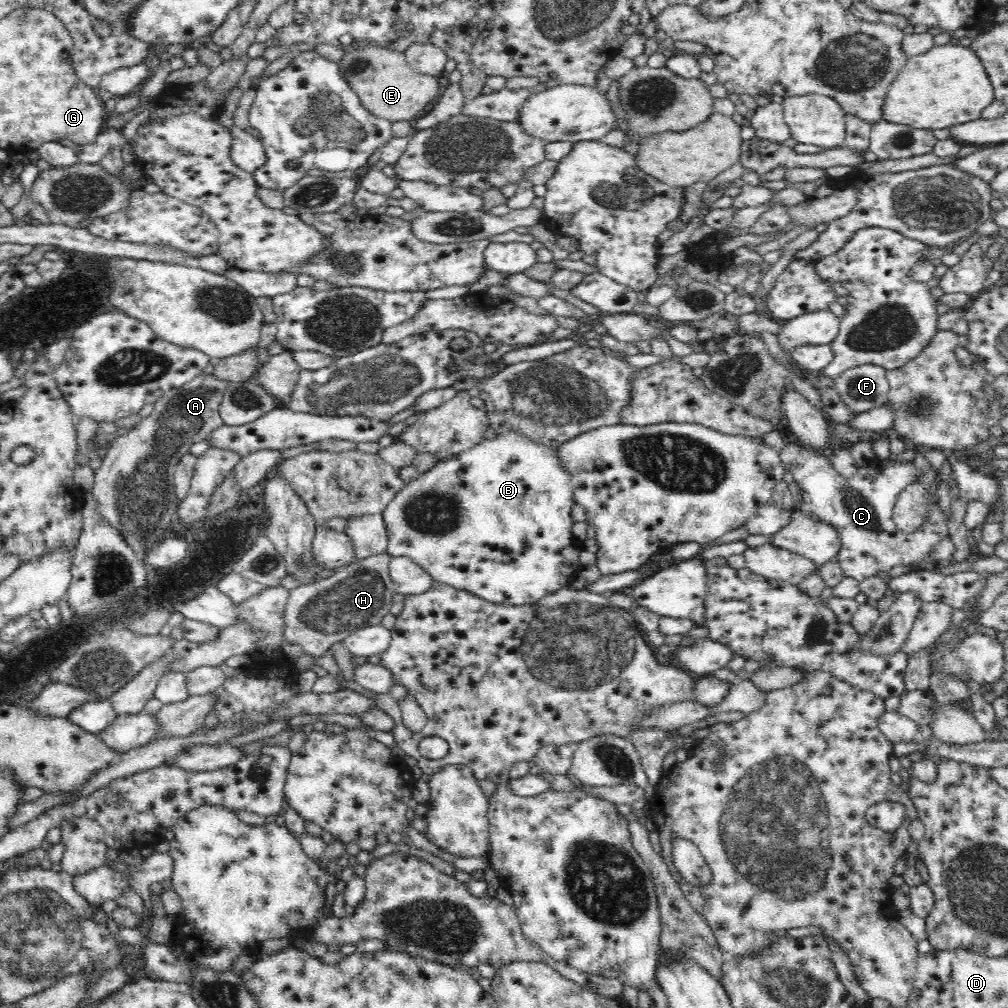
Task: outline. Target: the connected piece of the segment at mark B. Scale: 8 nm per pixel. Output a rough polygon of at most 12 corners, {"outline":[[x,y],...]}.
{"outline":[[512,430],[381,512],[386,553],[506,606],[583,569],[572,475]]}

